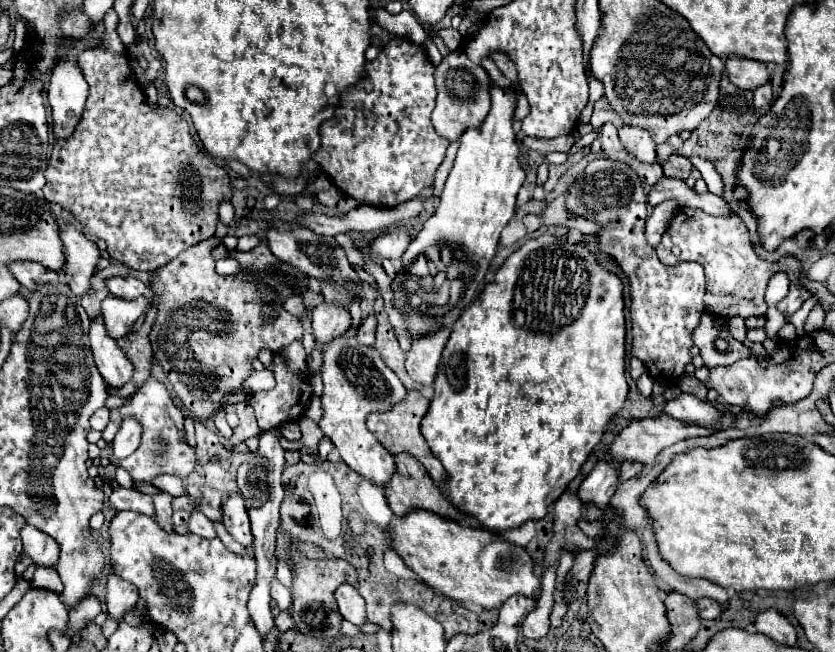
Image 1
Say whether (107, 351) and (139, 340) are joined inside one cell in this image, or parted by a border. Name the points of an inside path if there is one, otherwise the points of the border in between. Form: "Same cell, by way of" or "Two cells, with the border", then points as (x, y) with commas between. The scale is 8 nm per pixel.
Two cells, with the border (107, 385), (112, 386), (112, 389), (119, 389), (133, 377), (133, 363), (127, 358), (127, 355), (121, 348), (117, 346), (117, 341)

